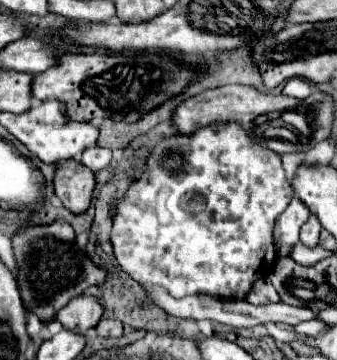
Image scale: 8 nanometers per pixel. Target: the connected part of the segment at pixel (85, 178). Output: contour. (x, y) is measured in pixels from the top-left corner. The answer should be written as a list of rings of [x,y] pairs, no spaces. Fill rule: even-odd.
[[[68,161],[66,167],[58,167],[54,175],[54,193],[58,195],[62,205],[76,215],[88,211],[94,187],[94,173],[88,167],[78,165],[74,161]]]

